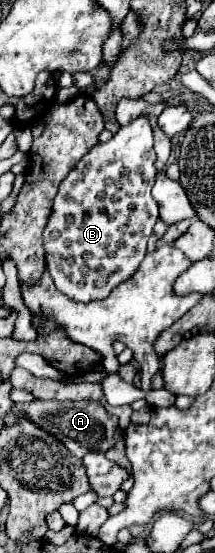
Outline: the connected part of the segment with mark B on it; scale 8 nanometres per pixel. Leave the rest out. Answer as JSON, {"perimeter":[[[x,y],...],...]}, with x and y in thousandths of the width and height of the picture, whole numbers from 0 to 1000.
{"perimeter":[[[656,208],[600,226],[553,230],[553,237],[498,259],[451,259],[274,335],[228,403],[200,418],[209,476],[256,508],[256,519],[321,541],[377,548],[488,541],[526,519],[544,519],[637,490],[684,458],[684,432],[740,392],[721,360],[702,353],[730,313],[712,295],[712,230],[693,222],[693,212]]]}

